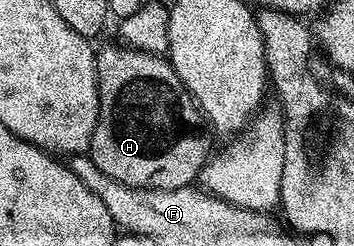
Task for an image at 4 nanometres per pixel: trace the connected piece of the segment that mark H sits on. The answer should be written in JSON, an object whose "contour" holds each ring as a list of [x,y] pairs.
{"contour":[[[120,43],[109,45],[105,50],[96,54],[97,58],[97,90],[99,91],[99,119],[95,123],[95,131],[91,135],[91,143],[87,156],[111,179],[128,187],[128,189],[162,189],[171,191],[172,189],[184,189],[192,186],[198,180],[202,167],[208,162],[211,156],[209,150],[209,137],[206,126],[203,124],[201,110],[198,109],[193,96],[185,90],[184,83],[179,79],[179,75],[173,66],[169,64],[164,56],[155,53],[144,53],[138,49],[128,48]]]}

